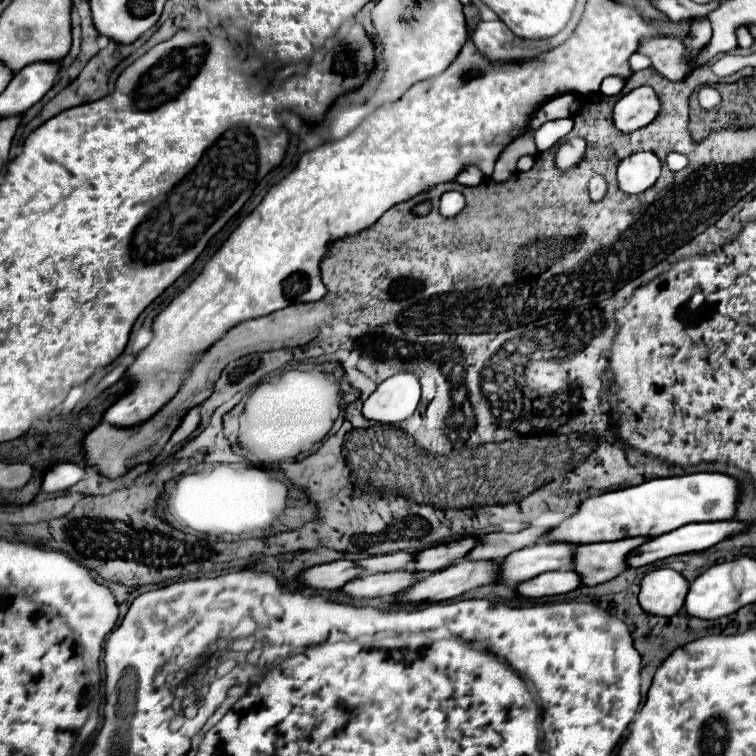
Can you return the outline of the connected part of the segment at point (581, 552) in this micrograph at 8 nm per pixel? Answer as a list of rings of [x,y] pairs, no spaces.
[[[624,538],[602,544],[582,544],[574,550],[574,570],[582,576],[584,586],[608,582],[628,570],[628,556],[648,538]]]

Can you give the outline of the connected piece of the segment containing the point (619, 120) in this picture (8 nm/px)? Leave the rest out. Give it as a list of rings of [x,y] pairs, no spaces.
[[[640,86],[622,96],[614,106],[614,124],[620,130],[638,130],[652,122],[660,112],[660,100],[650,86]]]

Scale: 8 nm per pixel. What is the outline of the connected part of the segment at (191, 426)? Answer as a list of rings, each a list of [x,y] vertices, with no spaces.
[[[192,408],[192,410],[186,414],[184,422],[178,426],[178,430],[174,432],[172,442],[174,442],[174,444],[178,444],[178,442],[188,440],[188,438],[190,438],[190,434],[198,428],[198,424],[200,424],[200,408]]]

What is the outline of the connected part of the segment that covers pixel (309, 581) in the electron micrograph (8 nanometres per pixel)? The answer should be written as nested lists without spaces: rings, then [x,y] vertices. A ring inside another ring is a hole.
[[[336,560],[330,564],[308,568],[306,572],[300,574],[300,580],[304,582],[304,586],[310,586],[316,590],[336,590],[346,582],[358,578],[360,574],[362,574],[362,568],[358,566],[358,562]]]

